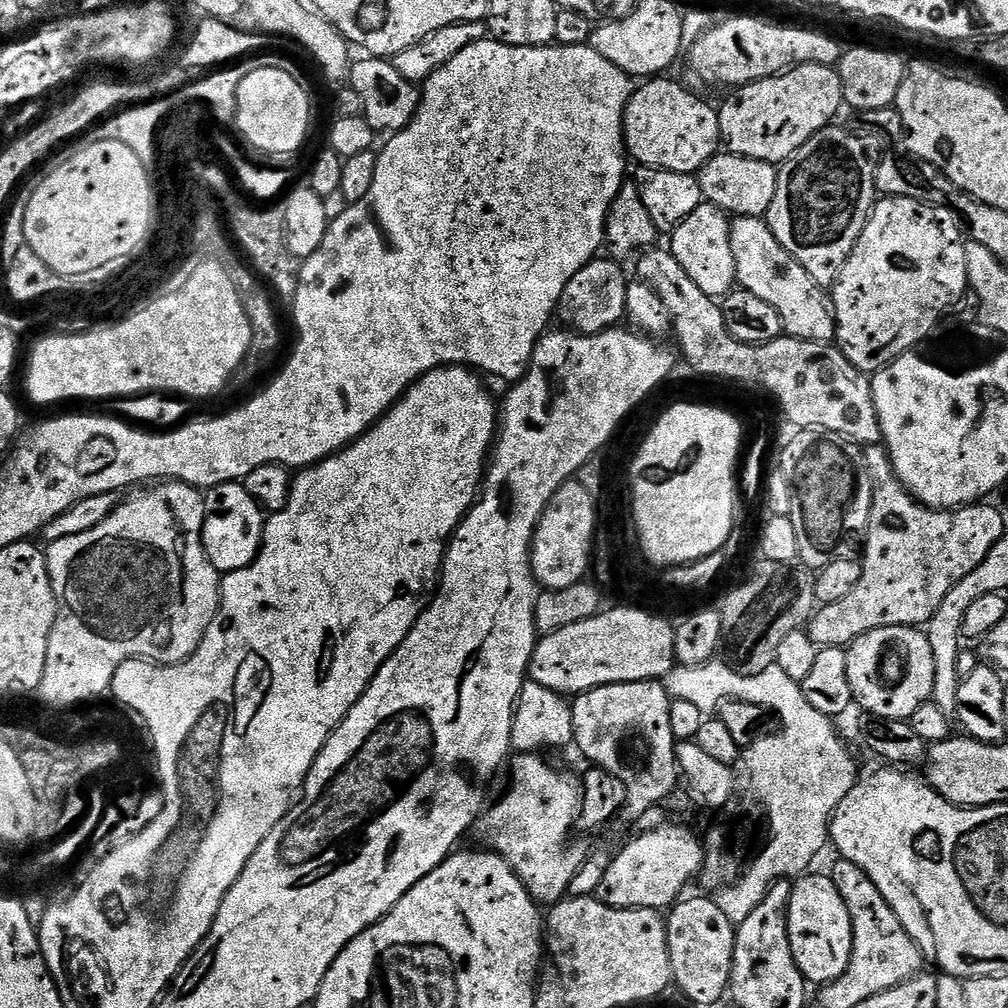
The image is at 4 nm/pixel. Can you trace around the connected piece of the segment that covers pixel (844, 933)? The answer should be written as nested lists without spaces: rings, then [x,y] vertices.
[[[805,874],[793,883],[788,907],[788,933],[790,934],[790,950],[794,950],[794,962],[809,985],[823,986],[842,978],[850,966],[854,934],[850,922],[850,910],[846,910],[846,902],[842,894],[838,894],[838,886],[834,886],[831,875],[812,876]]]

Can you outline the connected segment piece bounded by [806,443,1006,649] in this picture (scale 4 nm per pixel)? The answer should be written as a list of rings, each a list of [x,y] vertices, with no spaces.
[[[883,443],[867,445],[864,457],[870,470],[873,494],[868,539],[864,542],[862,553],[862,578],[858,586],[854,586],[854,590],[850,590],[850,594],[842,598],[842,602],[823,605],[813,615],[806,631],[820,648],[847,649],[862,634],[879,628],[927,625],[938,606],[942,606],[942,598],[946,598],[946,594],[950,594],[952,587],[966,578],[970,570],[978,570],[982,558],[990,554],[998,538],[1002,538],[1006,531],[1003,514],[998,509],[991,508],[988,502],[965,504],[955,510],[928,508],[925,504],[919,504],[902,486]]]

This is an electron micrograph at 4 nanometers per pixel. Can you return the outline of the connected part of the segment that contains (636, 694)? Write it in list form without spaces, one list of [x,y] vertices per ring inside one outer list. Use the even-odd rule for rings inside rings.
[[[654,680],[591,688],[571,701],[575,747],[580,747],[589,765],[606,770],[624,784],[623,815],[640,816],[678,788],[678,741],[670,730],[671,705],[663,683]]]

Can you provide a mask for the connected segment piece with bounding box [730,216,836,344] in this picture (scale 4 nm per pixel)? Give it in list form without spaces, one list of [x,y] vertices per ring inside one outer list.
[[[738,216],[732,220],[730,246],[734,246],[734,262],[736,263],[736,279],[739,287],[750,294],[758,294],[762,302],[770,302],[784,323],[784,331],[795,340],[809,340],[815,344],[832,344],[836,339],[836,311],[832,309],[829,293],[806,274],[794,257],[774,238],[767,219],[759,216]]]

